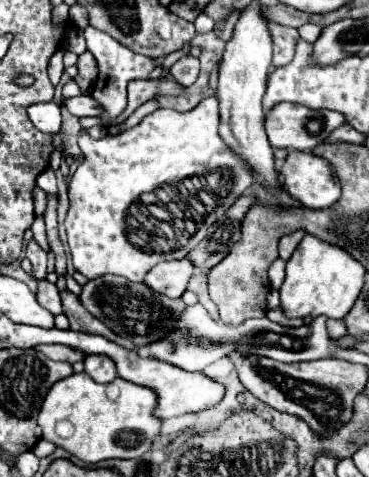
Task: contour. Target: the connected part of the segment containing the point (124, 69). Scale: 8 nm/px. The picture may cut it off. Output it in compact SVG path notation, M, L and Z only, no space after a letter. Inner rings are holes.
M91 25L83 33L85 33L85 41L87 41L87 51L93 53L93 57L97 59L97 65L99 65L99 75L97 75L95 87L91 91L91 97L103 105L103 117L113 119L119 113L123 113L123 109L127 107L127 83L131 79L147 79L149 73L153 71L153 59L133 53L131 49L127 49L125 45L121 45L119 41L115 41L113 37L109 37L107 33L103 33Z

